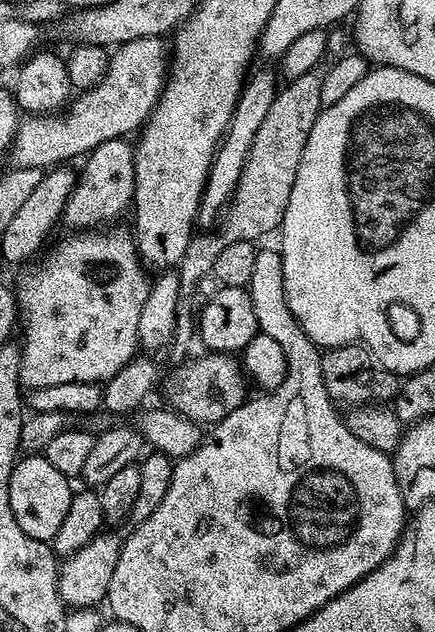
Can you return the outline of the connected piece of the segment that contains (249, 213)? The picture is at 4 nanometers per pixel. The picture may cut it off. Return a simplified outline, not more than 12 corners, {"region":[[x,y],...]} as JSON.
{"region":[[314,69],[279,89],[217,229],[177,267],[181,297],[238,241],[282,225],[323,108]]}

